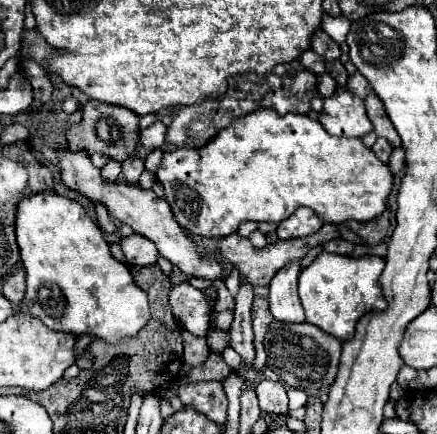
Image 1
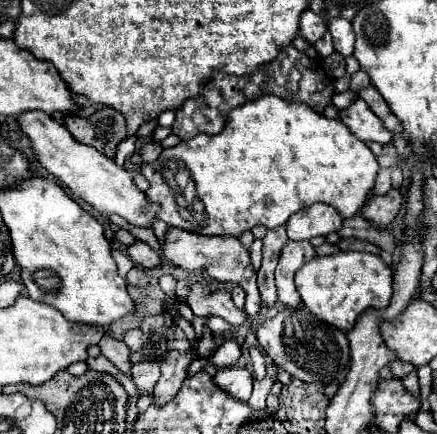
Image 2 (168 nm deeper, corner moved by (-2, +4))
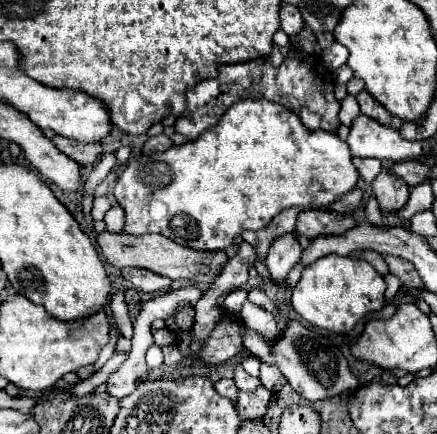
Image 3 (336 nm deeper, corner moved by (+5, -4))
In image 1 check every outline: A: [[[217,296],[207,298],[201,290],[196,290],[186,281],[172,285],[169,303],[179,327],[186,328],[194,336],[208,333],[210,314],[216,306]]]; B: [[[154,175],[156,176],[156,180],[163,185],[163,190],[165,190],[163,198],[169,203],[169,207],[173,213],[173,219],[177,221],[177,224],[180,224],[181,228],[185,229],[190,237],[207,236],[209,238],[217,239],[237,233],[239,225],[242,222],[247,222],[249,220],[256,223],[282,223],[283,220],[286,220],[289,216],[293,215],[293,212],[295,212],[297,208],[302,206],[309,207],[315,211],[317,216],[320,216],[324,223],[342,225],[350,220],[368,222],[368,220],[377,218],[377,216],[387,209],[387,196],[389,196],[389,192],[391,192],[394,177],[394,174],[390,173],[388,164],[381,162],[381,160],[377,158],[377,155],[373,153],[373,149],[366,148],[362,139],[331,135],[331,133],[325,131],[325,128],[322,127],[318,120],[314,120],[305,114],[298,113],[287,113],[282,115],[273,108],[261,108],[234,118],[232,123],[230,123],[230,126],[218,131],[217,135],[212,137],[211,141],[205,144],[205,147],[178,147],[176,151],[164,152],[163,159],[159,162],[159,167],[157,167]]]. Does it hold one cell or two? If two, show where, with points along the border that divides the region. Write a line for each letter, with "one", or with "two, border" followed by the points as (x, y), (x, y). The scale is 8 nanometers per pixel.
A: one
B: one

